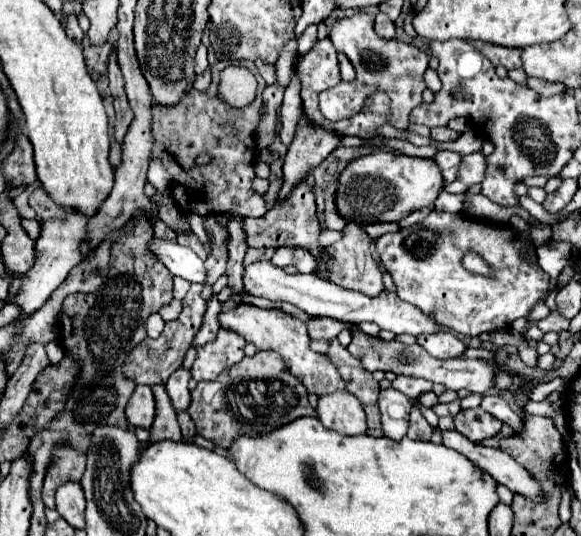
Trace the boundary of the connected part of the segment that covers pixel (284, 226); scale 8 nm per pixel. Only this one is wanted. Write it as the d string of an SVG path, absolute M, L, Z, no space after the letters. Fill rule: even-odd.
M307 179L299 181L283 201L279 201L273 209L267 211L265 217L245 219L245 237L249 247L307 247L311 249L313 257L319 257L321 255L321 247L317 245L319 233L321 227L315 215L313 185L309 185Z

